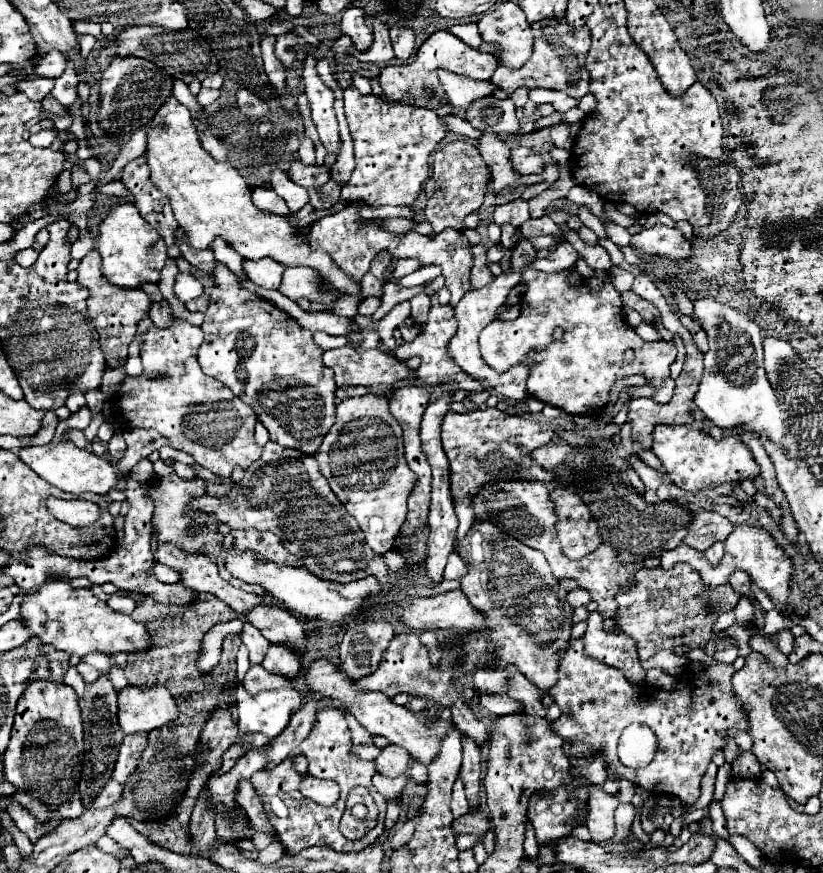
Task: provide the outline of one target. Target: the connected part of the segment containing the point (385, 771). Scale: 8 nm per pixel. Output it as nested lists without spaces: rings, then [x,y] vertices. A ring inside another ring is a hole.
[[[387,744],[385,748],[381,748],[375,766],[377,772],[383,776],[399,776],[409,766],[409,754],[405,754],[405,750],[401,750],[401,746],[397,744]]]

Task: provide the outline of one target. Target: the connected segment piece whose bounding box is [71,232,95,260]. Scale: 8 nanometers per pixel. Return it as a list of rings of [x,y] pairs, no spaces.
[[[85,232],[85,236],[81,236],[81,238],[73,244],[73,248],[71,248],[71,258],[81,260],[83,254],[85,254],[89,248],[93,250],[93,248],[95,248],[95,242],[93,242],[93,236],[91,236],[89,232]]]

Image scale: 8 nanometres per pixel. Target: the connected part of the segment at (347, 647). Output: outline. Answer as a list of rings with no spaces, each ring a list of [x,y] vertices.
[[[361,618],[355,626],[347,628],[341,646],[339,658],[341,668],[351,678],[363,678],[371,674],[385,648],[393,638],[393,626],[383,618]]]

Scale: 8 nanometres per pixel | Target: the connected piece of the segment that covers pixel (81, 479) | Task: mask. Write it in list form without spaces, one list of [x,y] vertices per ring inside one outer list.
[[[61,440],[57,444],[45,444],[45,446],[23,446],[17,450],[17,456],[21,458],[21,462],[33,468],[49,484],[57,486],[59,490],[73,492],[73,494],[81,494],[81,492],[105,494],[111,488],[115,488],[119,480],[117,468],[111,462],[95,456],[89,450],[77,448],[71,440]]]

